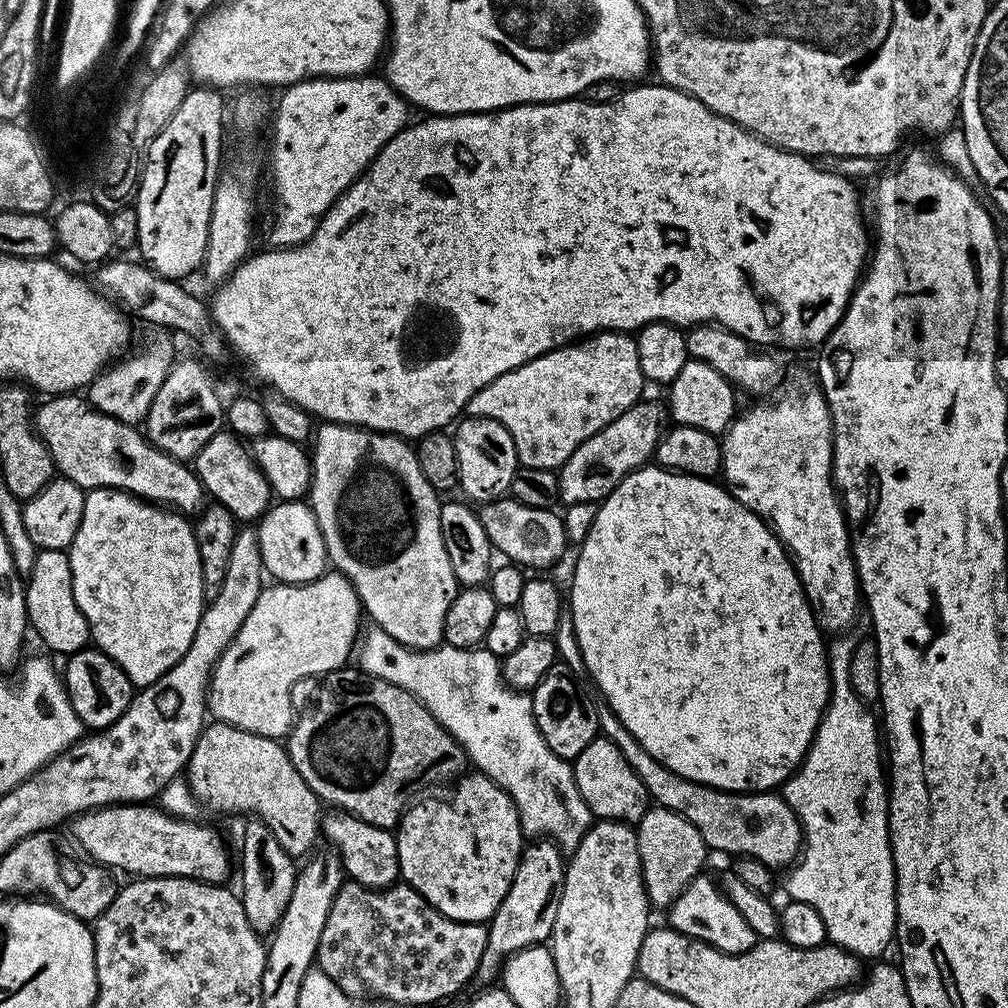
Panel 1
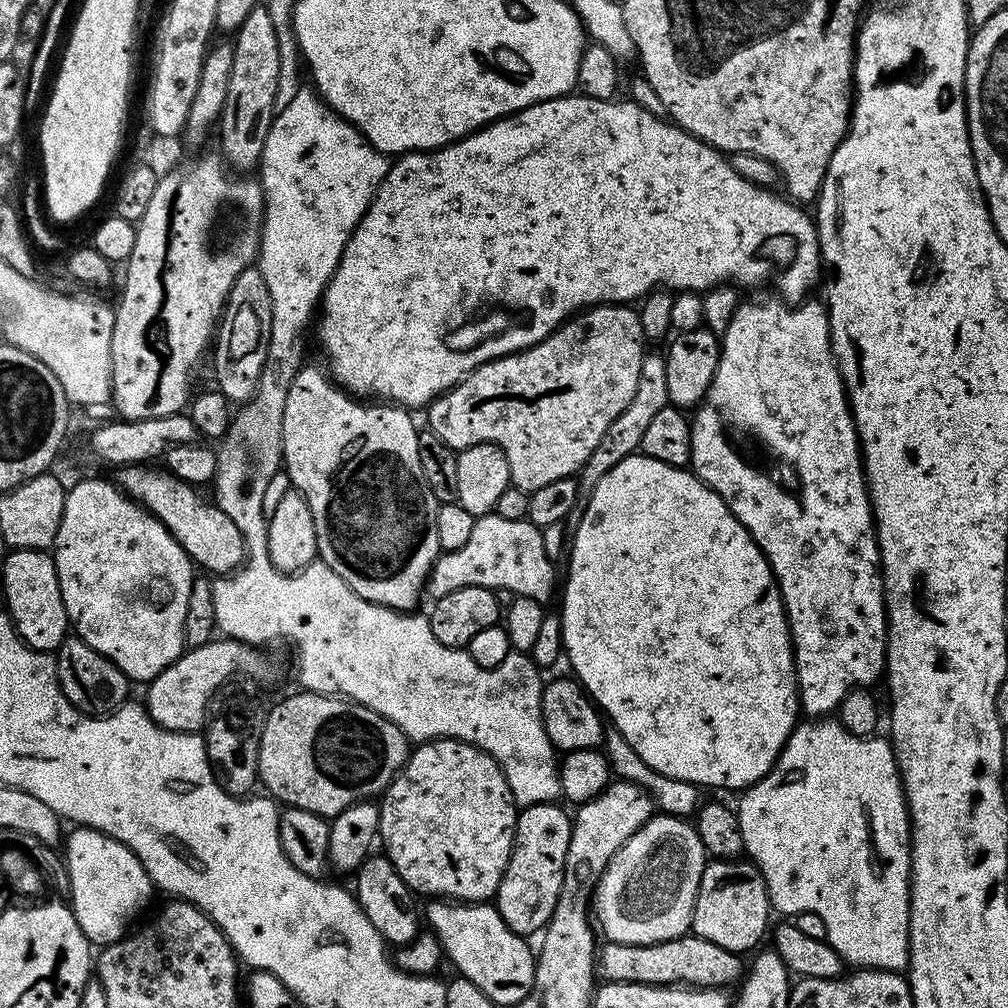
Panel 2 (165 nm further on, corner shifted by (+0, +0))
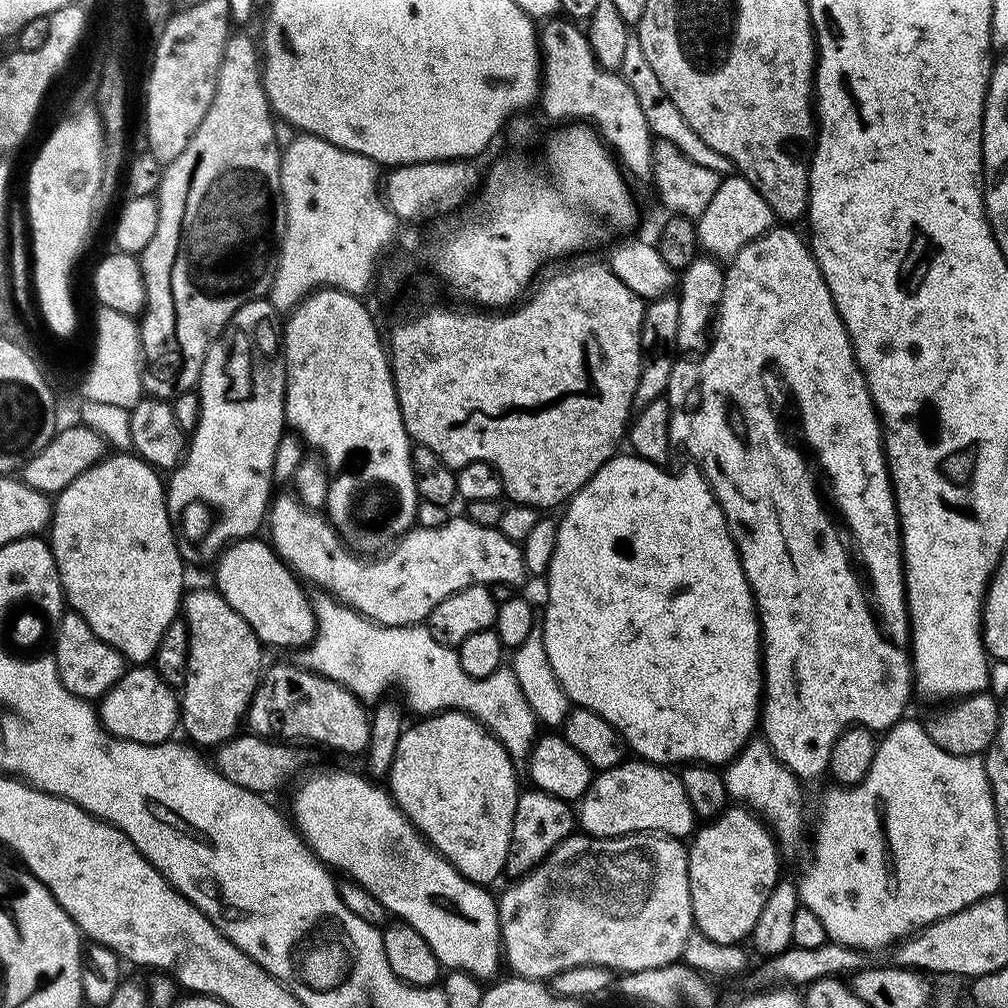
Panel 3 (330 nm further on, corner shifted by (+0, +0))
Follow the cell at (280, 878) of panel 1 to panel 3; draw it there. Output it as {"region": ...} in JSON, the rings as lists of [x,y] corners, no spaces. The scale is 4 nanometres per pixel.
{"region":[[[200,588],[197,592],[189,591],[182,600],[182,619],[188,624],[188,665],[178,699],[180,724],[182,732],[184,728],[185,734],[189,736],[187,739],[201,749],[215,750],[241,731],[242,721],[248,715],[248,707],[260,684],[266,661],[264,662],[265,649],[254,630],[250,630],[246,618],[242,618],[242,614],[238,614],[238,610],[234,610],[234,606],[230,606],[230,602],[226,602],[226,598],[222,598],[219,592],[208,588]]]}

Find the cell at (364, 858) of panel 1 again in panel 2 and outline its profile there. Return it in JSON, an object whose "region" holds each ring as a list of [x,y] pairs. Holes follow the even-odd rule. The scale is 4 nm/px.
{"region":[[[383,854],[369,855],[368,859],[356,869],[354,873],[356,888],[354,895],[360,908],[370,918],[370,926],[378,930],[378,934],[392,946],[408,944],[422,931],[422,912],[416,909],[414,893],[411,888],[402,882],[402,878],[394,870],[387,856]],[[377,855],[377,856],[376,856]],[[421,924],[421,925],[420,925]]]}

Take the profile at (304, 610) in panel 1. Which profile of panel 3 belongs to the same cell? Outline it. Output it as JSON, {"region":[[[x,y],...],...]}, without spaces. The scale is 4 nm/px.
{"region":[[[132,666],[105,696],[98,701],[98,715],[104,731],[117,736],[120,740],[129,740],[139,744],[163,744],[173,739],[172,731],[180,724],[180,701],[173,685],[166,683],[152,666]]]}

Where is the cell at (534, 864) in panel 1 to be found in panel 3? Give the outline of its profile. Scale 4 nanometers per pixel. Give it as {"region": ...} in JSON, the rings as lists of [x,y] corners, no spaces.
{"region":[[[539,790],[521,791],[516,809],[514,810],[514,826],[510,834],[510,850],[508,851],[508,866],[506,869],[507,875],[512,875],[512,878],[525,876],[533,868],[537,868],[544,860],[548,859],[550,853],[560,845],[563,840],[568,839],[573,835],[574,829],[578,824],[578,816],[574,811],[573,805],[566,800],[559,800],[550,794]]]}

